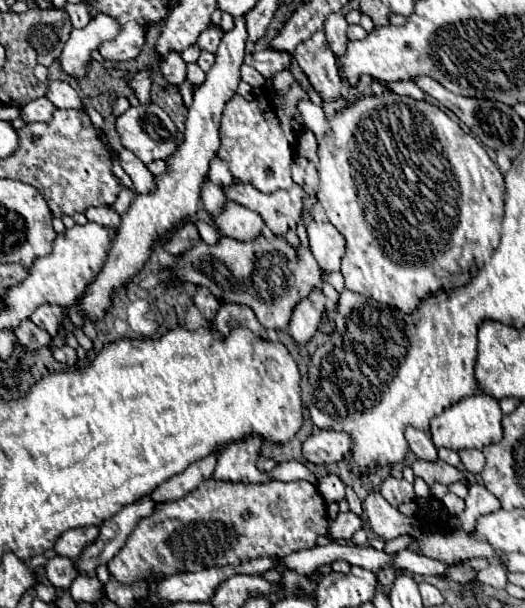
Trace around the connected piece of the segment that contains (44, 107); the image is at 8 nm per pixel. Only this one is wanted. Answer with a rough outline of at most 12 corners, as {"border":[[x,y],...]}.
{"border":[[46,97],[22,107],[22,119],[50,121],[56,107]]}

